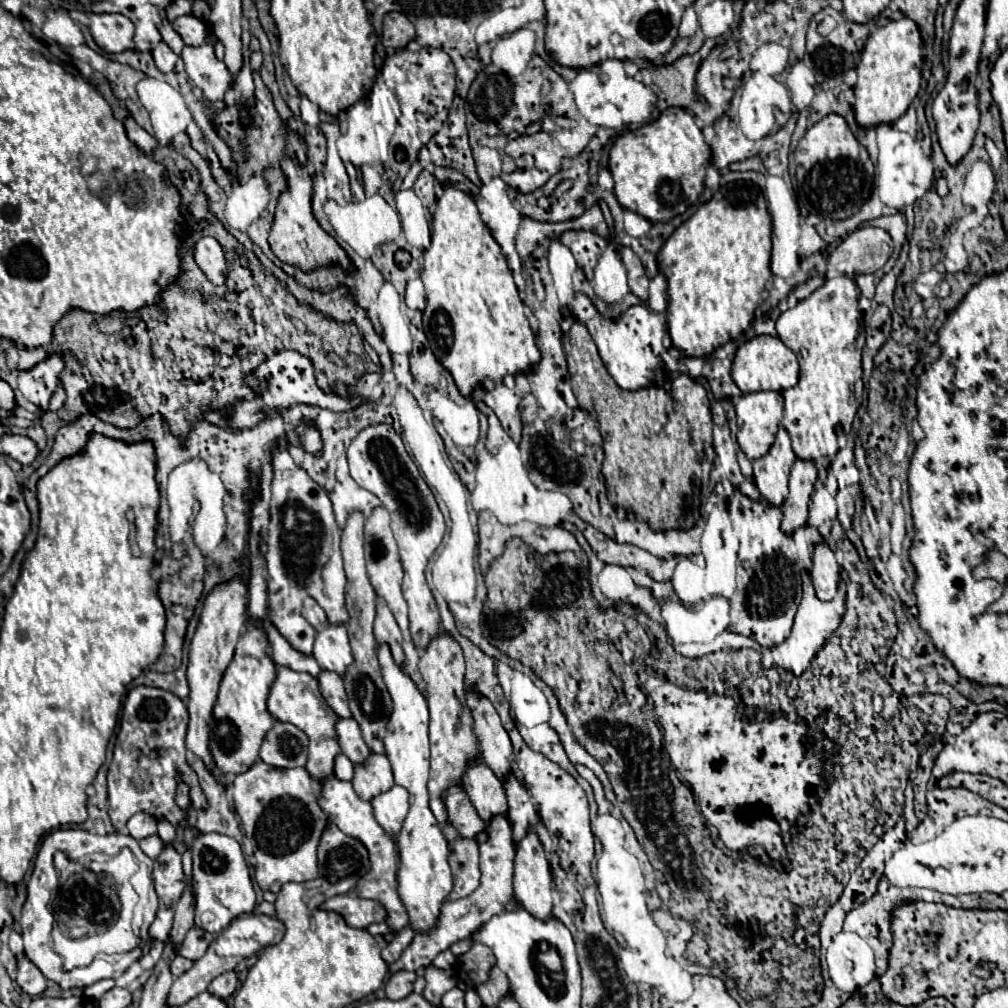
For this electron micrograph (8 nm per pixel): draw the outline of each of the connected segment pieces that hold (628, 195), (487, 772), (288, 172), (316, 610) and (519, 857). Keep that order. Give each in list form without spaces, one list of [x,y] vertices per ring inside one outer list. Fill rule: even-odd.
[[[667,108],[655,122],[621,134],[609,152],[609,170],[615,180],[615,196],[619,204],[623,208],[631,208],[631,212],[647,216],[647,220],[651,222],[667,222],[669,218],[683,214],[689,206],[697,202],[699,194],[705,188],[703,180],[709,162],[711,148],[707,146],[695,118],[683,108]]]
[[[479,764],[479,768],[471,768],[471,772],[467,772],[467,776],[463,778],[463,784],[471,804],[475,806],[481,820],[487,824],[487,828],[475,836],[475,840],[483,844],[489,838],[491,820],[499,814],[507,816],[505,788],[501,780],[485,764]]]
[[[287,158],[287,160],[283,160],[283,174],[287,176],[289,190],[283,192],[283,196],[279,198],[271,236],[269,236],[269,246],[275,252],[275,256],[281,262],[295,264],[305,272],[319,268],[319,266],[327,266],[331,262],[337,262],[343,268],[347,268],[349,258],[347,258],[345,250],[313,218],[313,212],[311,212],[311,176],[309,176],[307,168],[301,166],[297,160]]]
[[[307,598],[303,604],[303,616],[317,630],[313,658],[317,660],[321,670],[329,670],[343,676],[347,668],[355,662],[345,626],[329,624],[325,612],[311,598]]]
[[[527,834],[515,854],[515,896],[541,922],[553,918],[553,876],[545,850],[535,834]]]

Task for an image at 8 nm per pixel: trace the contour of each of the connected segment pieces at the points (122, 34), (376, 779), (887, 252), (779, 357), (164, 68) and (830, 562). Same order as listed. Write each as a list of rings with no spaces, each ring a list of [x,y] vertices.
[[[103,14],[89,16],[91,34],[99,48],[107,54],[121,54],[125,50],[133,50],[133,32],[135,26],[123,14]]]
[[[371,754],[367,764],[355,766],[353,788],[355,788],[359,798],[371,802],[375,796],[391,790],[393,786],[395,786],[393,770],[391,770],[387,756]]]
[[[863,226],[851,232],[827,258],[829,268],[841,274],[873,274],[883,268],[893,252],[891,236],[881,228]]]
[[[755,336],[749,342],[737,348],[731,366],[731,378],[741,388],[741,392],[759,392],[759,390],[785,390],[797,384],[799,364],[791,348],[787,348],[777,336]]]
[[[159,42],[153,48],[153,58],[155,58],[155,66],[161,72],[171,72],[175,68],[175,62],[177,62],[177,56],[171,52],[171,48],[165,42]]]
[[[825,542],[815,546],[811,580],[819,600],[831,600],[835,596],[839,584],[839,564],[835,560],[833,550]]]

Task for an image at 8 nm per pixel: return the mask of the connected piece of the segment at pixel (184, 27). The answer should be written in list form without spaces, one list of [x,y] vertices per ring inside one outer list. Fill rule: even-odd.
[[[179,16],[175,22],[173,22],[173,30],[183,38],[185,44],[189,46],[199,46],[199,44],[205,44],[205,42],[211,42],[215,44],[215,36],[207,36],[207,26],[205,22],[201,22],[199,18],[195,16]]]

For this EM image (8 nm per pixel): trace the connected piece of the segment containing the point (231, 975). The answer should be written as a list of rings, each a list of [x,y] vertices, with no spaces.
[[[225,972],[225,974],[221,974],[221,976],[217,976],[211,984],[209,984],[209,992],[211,994],[215,994],[215,996],[219,996],[219,998],[229,998],[235,990],[237,990],[237,984],[239,984],[239,980],[237,980],[237,972]]]

